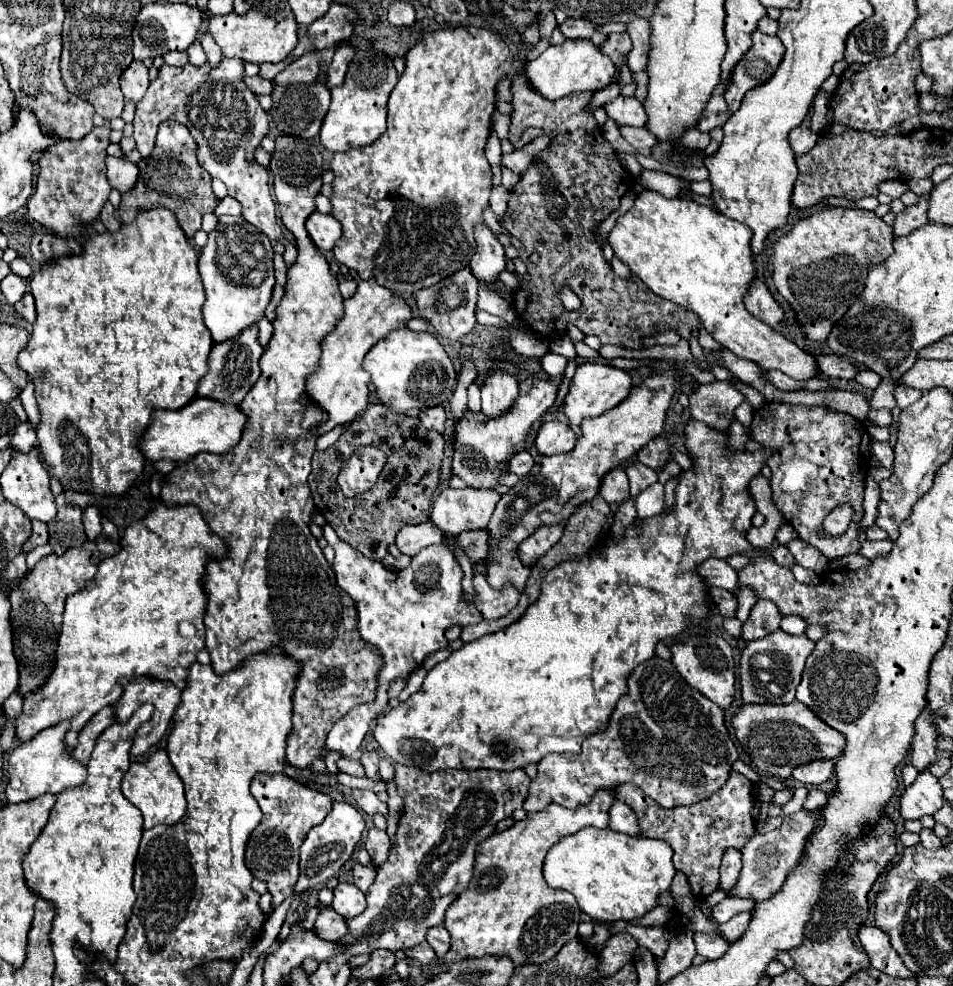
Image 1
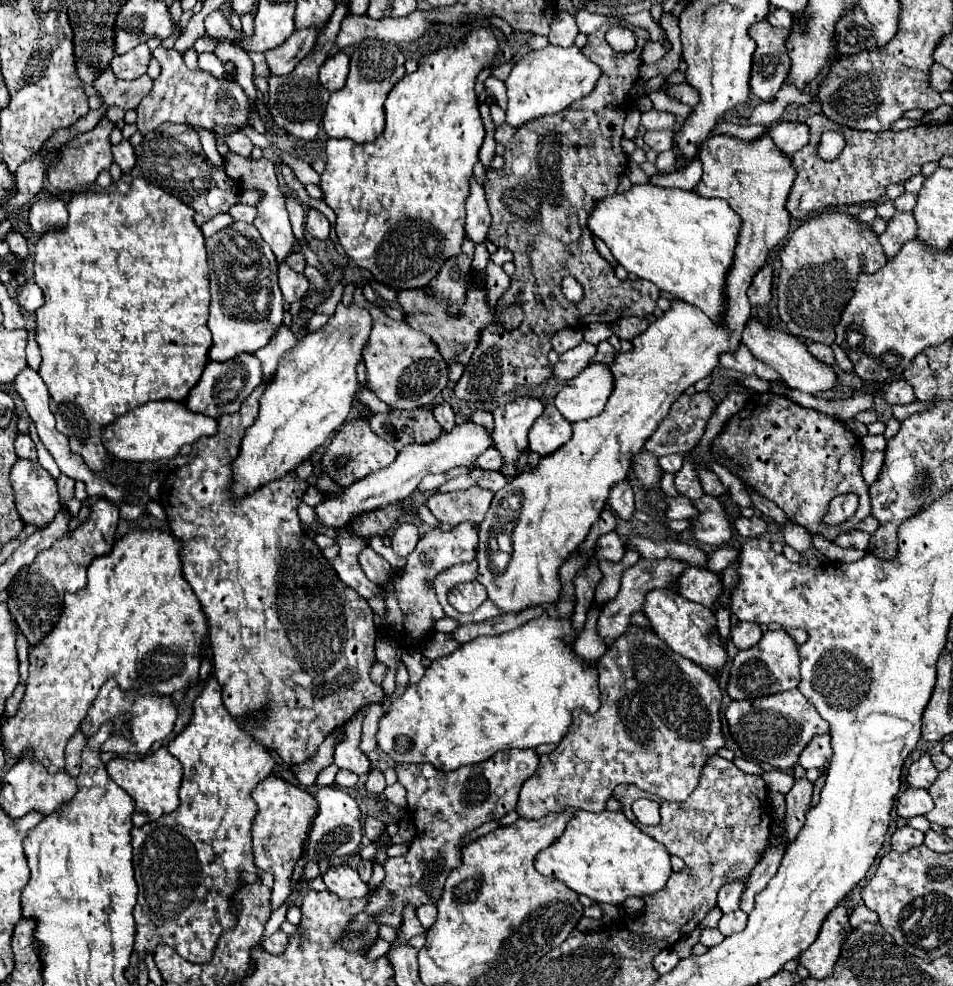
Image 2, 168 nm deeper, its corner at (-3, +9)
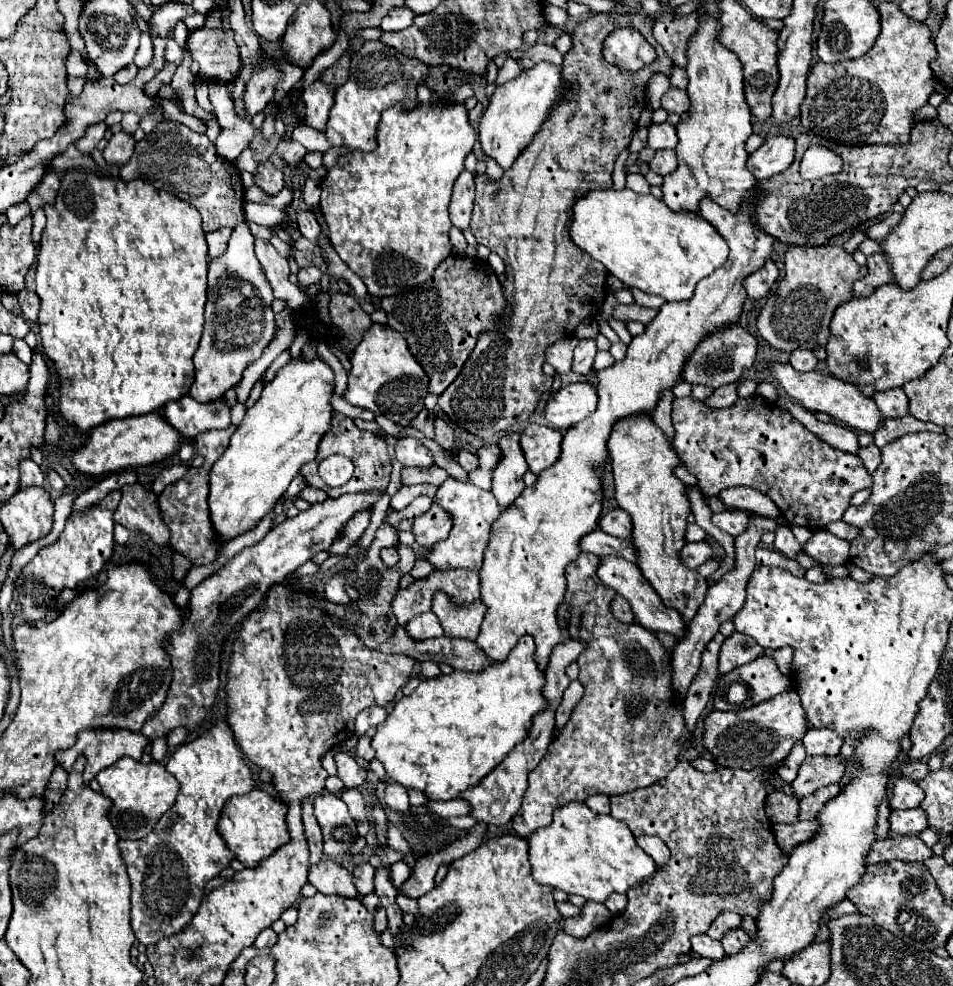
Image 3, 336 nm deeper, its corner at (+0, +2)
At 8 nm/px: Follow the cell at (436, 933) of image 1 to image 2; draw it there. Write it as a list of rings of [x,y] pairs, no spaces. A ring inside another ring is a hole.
[[[426,904],[426,906],[416,910],[416,916],[418,916],[418,920],[422,922],[424,928],[430,928],[436,922],[436,918],[438,918],[438,910],[436,910],[436,906],[428,906]]]

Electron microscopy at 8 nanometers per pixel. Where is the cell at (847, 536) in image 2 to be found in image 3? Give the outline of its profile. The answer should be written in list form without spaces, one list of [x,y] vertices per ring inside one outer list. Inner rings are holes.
[[[813,531],[813,537],[803,545],[803,553],[815,559],[819,565],[845,565],[849,557],[849,543],[835,539],[835,535],[823,531]]]

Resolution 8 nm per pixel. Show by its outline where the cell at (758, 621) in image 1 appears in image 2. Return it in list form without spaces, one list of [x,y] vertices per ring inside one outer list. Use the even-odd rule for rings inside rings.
[[[738,622],[736,626],[732,626],[730,630],[730,638],[736,644],[736,648],[744,650],[754,646],[762,636],[762,628],[760,624],[750,624],[750,622]]]

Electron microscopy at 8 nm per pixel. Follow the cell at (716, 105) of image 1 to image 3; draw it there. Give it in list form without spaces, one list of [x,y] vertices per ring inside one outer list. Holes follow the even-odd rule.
[[[669,87],[667,93],[663,93],[663,97],[661,97],[661,107],[663,107],[667,113],[677,113],[677,115],[685,113],[685,111],[689,109],[687,91]]]

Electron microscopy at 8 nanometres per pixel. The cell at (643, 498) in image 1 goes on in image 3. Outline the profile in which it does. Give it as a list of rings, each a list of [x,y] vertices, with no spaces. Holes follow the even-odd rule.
[[[727,509],[721,513],[713,513],[713,523],[727,531],[729,535],[737,537],[747,529],[747,521],[749,521],[749,513],[747,511],[737,511],[737,509]]]

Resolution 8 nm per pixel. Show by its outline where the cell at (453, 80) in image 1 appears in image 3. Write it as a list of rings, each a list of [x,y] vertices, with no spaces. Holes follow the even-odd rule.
[[[437,99],[415,107],[413,111],[393,105],[381,115],[381,123],[377,127],[377,149],[373,153],[353,151],[343,155],[329,169],[321,183],[323,193],[319,209],[329,227],[329,239],[337,255],[363,279],[371,297],[381,299],[397,295],[425,283],[433,275],[435,267],[451,255],[447,235],[451,219],[447,205],[451,199],[451,187],[465,169],[463,161],[467,153],[471,153],[475,141],[477,135],[469,125],[465,105],[447,105]]]

